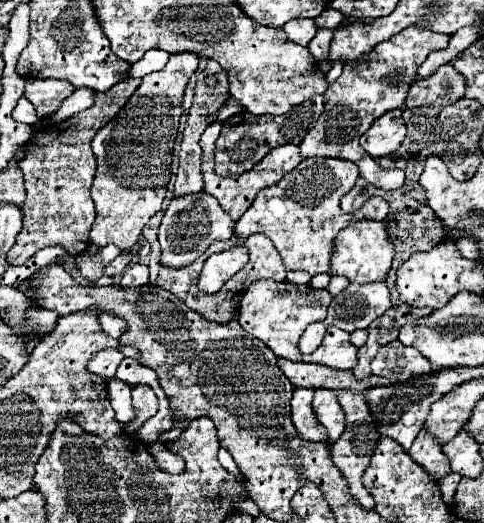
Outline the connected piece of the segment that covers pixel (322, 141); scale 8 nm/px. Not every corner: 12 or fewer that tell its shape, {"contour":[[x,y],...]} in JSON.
{"contour":[[405,28],[347,62],[301,156],[341,158],[379,188],[403,170],[357,142],[401,108],[417,68],[447,34]]}

